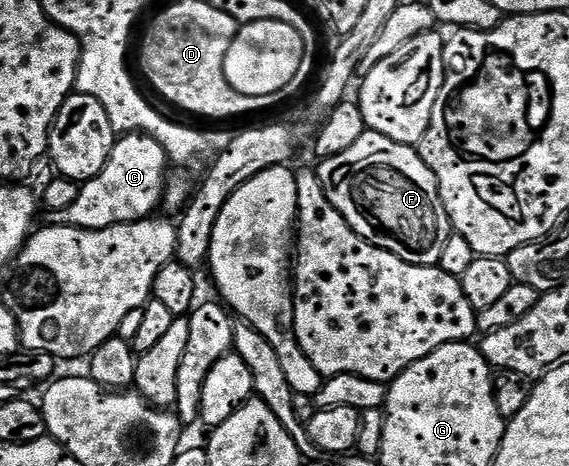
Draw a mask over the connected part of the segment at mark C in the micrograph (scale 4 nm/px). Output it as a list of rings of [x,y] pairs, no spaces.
[[[129,132],[121,135],[112,148],[112,156],[108,164],[92,180],[85,180],[80,184],[80,193],[70,206],[66,206],[62,213],[63,223],[70,228],[89,228],[90,230],[102,230],[115,224],[129,224],[135,220],[146,220],[153,215],[157,207],[161,207],[164,198],[164,189],[167,188],[170,179],[168,172],[170,157],[165,148],[152,136],[145,132]]]

